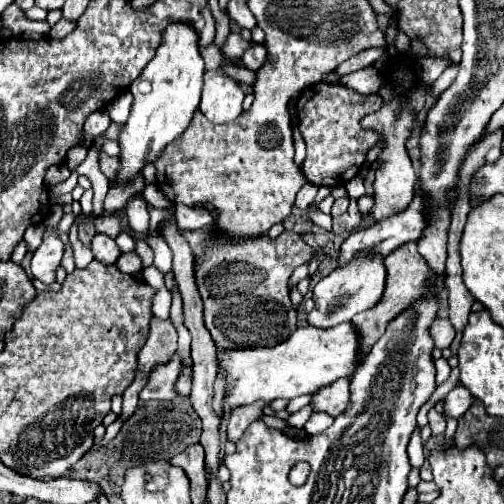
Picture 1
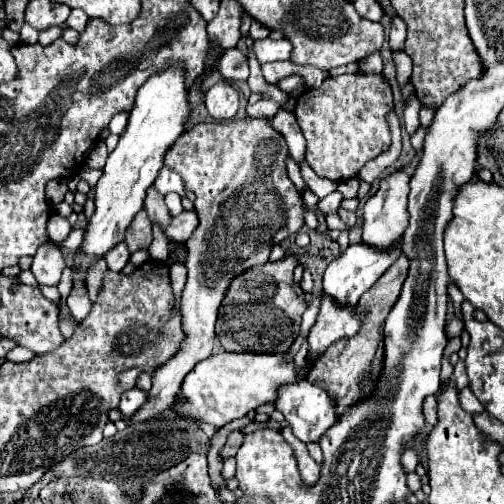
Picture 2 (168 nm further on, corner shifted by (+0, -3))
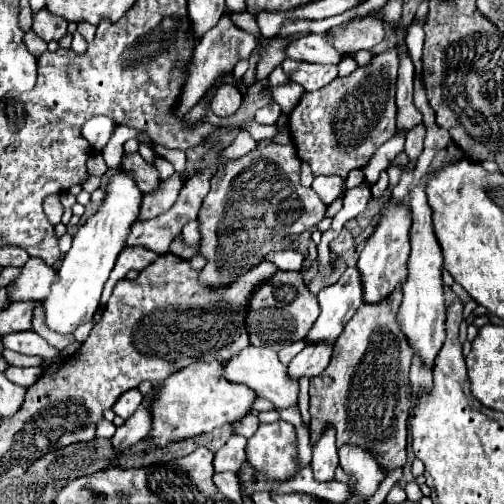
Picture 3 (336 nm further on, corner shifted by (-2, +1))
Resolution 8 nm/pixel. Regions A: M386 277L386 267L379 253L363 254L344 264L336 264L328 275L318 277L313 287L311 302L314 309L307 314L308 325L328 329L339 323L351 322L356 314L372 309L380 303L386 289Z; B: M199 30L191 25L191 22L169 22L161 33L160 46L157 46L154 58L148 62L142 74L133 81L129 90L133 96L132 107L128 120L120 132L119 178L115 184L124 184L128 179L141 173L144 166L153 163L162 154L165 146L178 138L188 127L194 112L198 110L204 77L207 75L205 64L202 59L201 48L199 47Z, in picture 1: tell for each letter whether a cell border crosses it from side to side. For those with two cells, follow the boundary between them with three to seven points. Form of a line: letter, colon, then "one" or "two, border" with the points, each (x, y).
A: one
B: one

